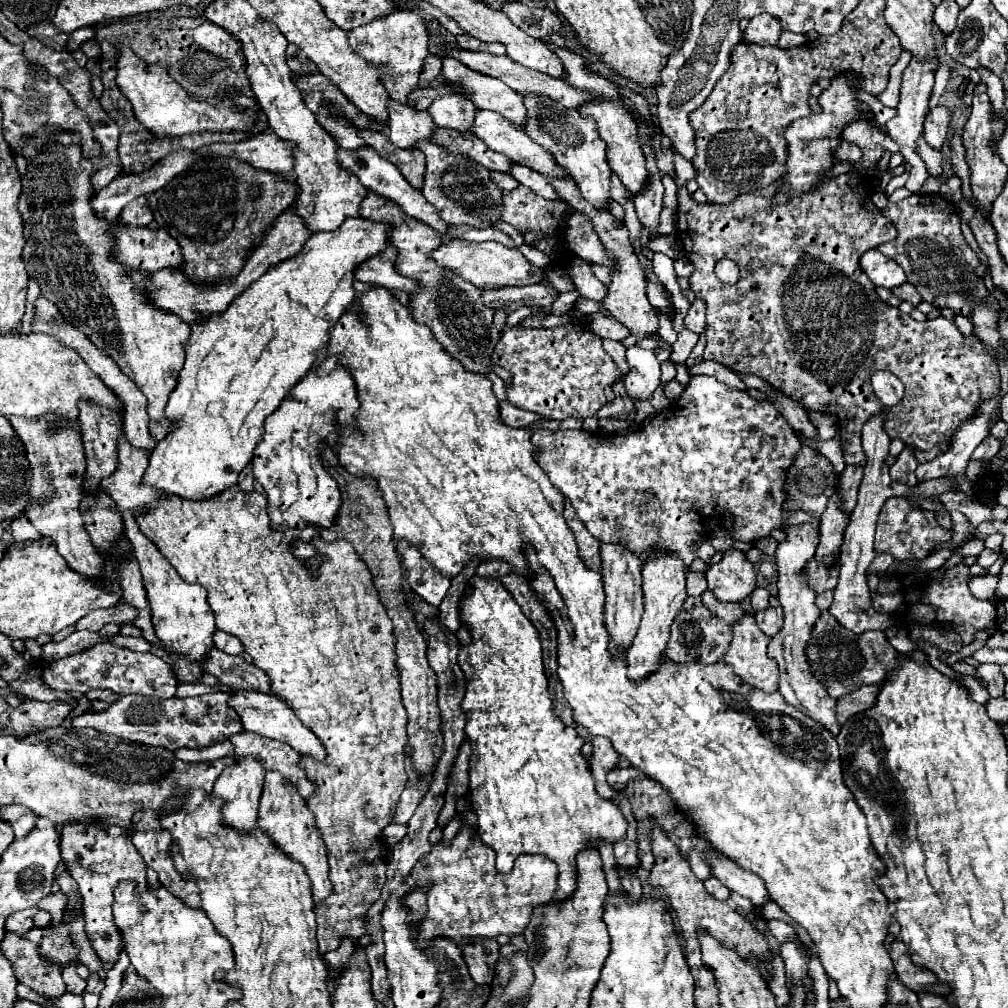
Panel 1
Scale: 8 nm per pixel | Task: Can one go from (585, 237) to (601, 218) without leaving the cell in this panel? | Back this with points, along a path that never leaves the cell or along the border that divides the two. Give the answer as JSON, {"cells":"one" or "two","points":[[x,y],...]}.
{"cells":"two","points":[[570,209],[574,208],[576,211],[583,213],[592,222],[594,231],[600,238],[601,244],[613,259],[612,269]]}

